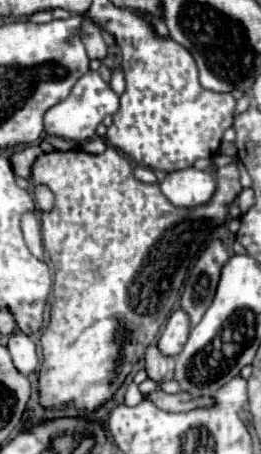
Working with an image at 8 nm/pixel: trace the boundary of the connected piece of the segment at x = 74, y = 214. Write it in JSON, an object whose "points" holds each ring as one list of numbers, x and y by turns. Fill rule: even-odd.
{"points":[[109,145,105,149,105,153,101,155,91,155,85,151,51,151,51,153,41,153,37,157,37,161,33,163,33,175,31,181,33,185,47,185,53,193,55,193,55,207,45,213,41,211,41,221,43,221,43,245,45,251,49,253,49,259,55,267,55,279,53,279,53,295,55,295,55,303,51,309,51,321,45,327,45,331,41,333,41,347,43,347,43,365,39,369,39,393,41,393,41,405,43,407,63,407,63,405,71,405,75,409,87,409,93,411,97,409,101,403,105,403,107,399,113,397,113,393,121,387,121,383,125,381,125,377,129,375,131,367,143,357,145,349,155,341,155,335,161,327,161,323,165,323,167,315,171,313,171,307,179,295,179,289,185,281,187,269,195,259,201,255,201,249,205,249,209,235,219,227,227,223,229,217,229,207,235,203,235,199,241,193,241,183,239,183,239,169,235,163,229,163,225,167,217,169,217,189,213,193,213,199,207,205,201,207,193,207,193,209,183,209,183,207,175,207,167,201,167,197,161,193,157,183,141,183,133,177,133,163,129,161,129,157,121,157,123,153,119,153,113,145]]}

